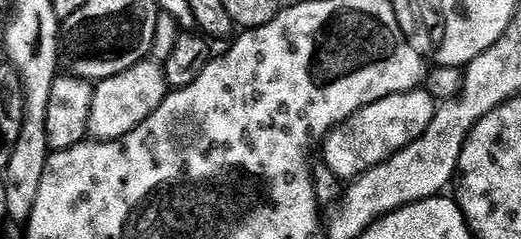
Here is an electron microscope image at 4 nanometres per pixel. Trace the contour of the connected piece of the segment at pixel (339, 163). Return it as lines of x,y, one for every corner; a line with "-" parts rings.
389,95
383,99
373,100
367,107
359,107
357,113
349,119
343,119
325,136
322,147
322,159
326,167
334,175
345,181
353,180
368,169
380,165
392,158
397,151
403,151
412,141
416,141
428,129
434,120
434,111
422,103
414,107
410,97
401,100
406,111
398,111
399,96

